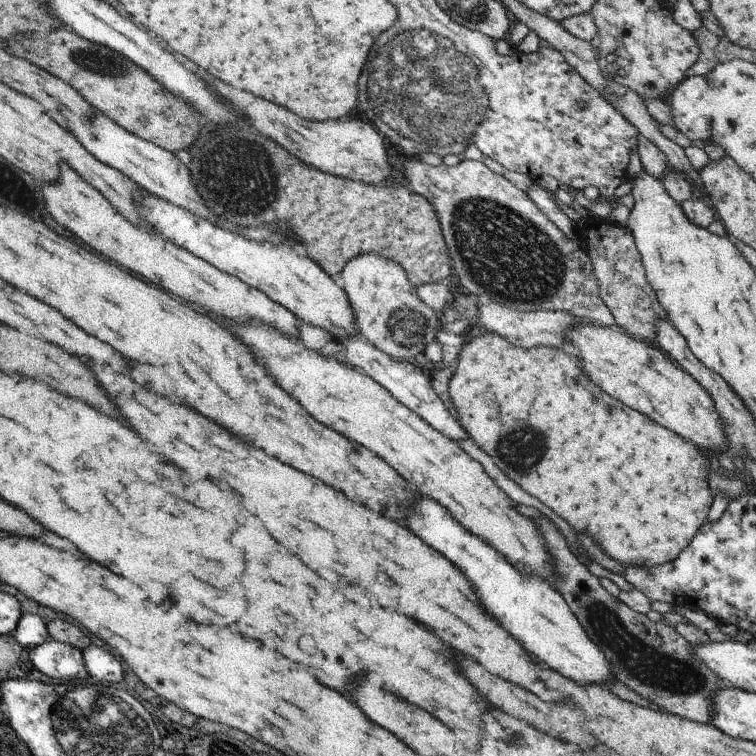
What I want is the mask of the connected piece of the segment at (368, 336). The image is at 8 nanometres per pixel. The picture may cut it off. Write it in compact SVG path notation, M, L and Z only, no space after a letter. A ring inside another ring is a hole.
M364 253L352 258L341 270L342 286L353 306L361 336L378 350L401 361L413 361L424 347L435 340L442 314L425 305L406 271L394 259Z

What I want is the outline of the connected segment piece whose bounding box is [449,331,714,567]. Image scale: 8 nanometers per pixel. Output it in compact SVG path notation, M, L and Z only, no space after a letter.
M482 331L482 334L466 342L461 347L457 362L453 365L454 374L449 382L449 395L459 414L459 422L470 434L474 442L486 454L493 458L496 466L520 484L528 494L540 498L548 508L552 508L558 516L562 516L576 532L588 532L615 561L622 564L641 567L658 567L665 562L673 561L694 538L694 535L705 524L708 511L713 502L713 492L709 487L710 468L708 454L694 446L691 442L679 437L675 432L656 424L645 414L622 404L619 400L608 396L587 377L581 360L567 349L538 346L538 348L518 348L510 344L501 334Z

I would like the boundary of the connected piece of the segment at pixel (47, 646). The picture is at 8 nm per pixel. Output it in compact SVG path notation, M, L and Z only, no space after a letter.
M48 638L40 646L32 649L30 658L42 676L50 680L84 680L87 668L82 660L82 652L66 643Z

